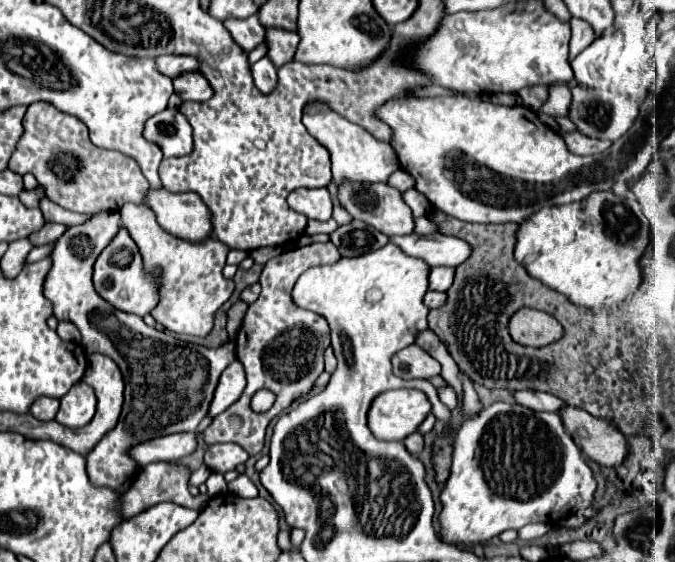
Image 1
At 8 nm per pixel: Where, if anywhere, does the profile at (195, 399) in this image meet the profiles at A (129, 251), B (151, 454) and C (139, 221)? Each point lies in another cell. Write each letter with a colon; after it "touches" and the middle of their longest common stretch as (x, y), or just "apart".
A: touches (97, 291)
B: touches (150, 439)
C: touches (120, 218)

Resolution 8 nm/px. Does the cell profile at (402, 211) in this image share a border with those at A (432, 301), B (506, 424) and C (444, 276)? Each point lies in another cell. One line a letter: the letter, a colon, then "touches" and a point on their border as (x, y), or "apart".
A: apart
B: apart
C: apart

